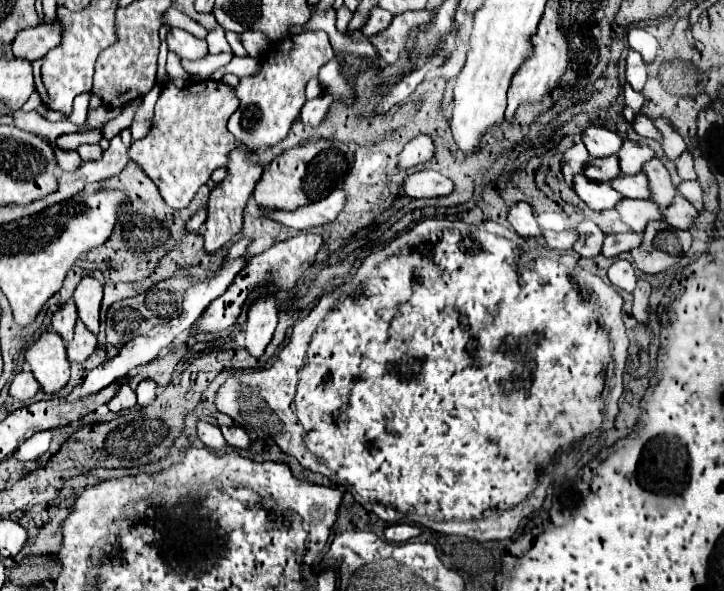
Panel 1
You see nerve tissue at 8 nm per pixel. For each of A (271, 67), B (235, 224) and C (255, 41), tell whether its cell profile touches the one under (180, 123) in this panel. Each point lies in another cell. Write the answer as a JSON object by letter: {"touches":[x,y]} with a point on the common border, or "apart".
{"A":{"touches":[231,116]},"B":{"touches":[230,154]},"C":"apart"}

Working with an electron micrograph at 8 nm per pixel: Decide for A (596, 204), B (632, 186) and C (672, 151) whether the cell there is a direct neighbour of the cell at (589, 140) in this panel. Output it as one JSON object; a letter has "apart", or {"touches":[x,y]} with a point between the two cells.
{"A":"apart","B":"apart","C":"apart"}

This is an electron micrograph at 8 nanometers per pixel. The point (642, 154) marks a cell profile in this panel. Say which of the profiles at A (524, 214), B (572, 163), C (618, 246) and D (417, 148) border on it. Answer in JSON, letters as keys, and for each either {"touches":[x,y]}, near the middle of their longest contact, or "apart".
{"A":"apart","B":"apart","C":"apart","D":"apart"}

